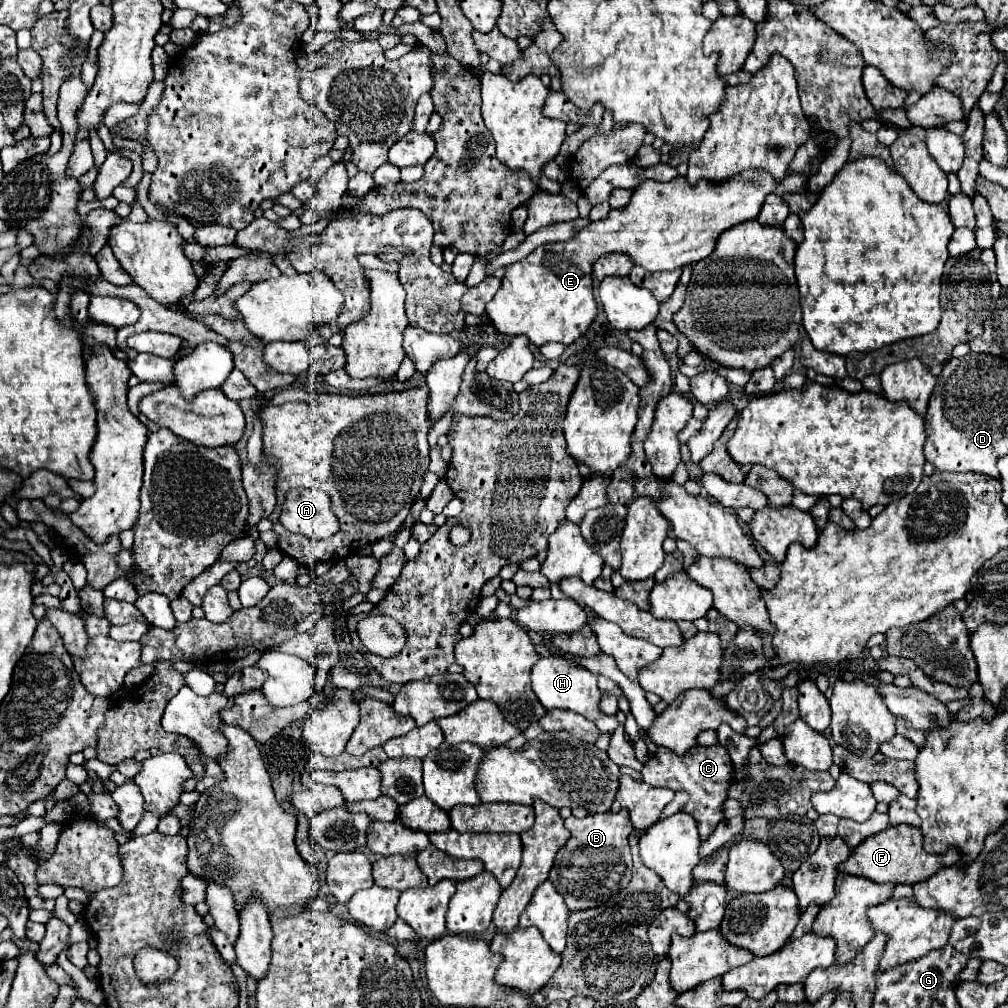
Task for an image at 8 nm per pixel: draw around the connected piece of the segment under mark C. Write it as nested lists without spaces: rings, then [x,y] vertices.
[[[721,744],[693,746],[685,756],[677,756],[667,748],[659,748],[659,752],[643,766],[641,774],[643,782],[651,786],[663,786],[674,792],[685,790],[689,793],[689,802],[681,806],[681,812],[687,812],[695,818],[701,842],[705,842],[723,820],[723,802],[727,800],[727,790],[733,782],[733,766],[729,752]]]

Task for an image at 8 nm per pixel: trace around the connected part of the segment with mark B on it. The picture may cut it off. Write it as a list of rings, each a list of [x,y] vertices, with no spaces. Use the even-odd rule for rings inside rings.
[[[605,812],[593,814],[587,818],[569,816],[565,820],[565,828],[571,832],[567,844],[557,852],[555,864],[549,872],[551,884],[565,898],[565,904],[571,912],[589,910],[611,896],[621,892],[631,880],[631,850],[627,844],[627,836],[633,830],[629,820],[629,812]]]

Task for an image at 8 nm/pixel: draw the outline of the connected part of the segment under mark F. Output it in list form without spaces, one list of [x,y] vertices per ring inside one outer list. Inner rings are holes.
[[[891,826],[885,832],[879,832],[877,836],[869,836],[869,840],[863,840],[849,856],[849,860],[845,860],[843,864],[839,864],[839,872],[845,874],[853,874],[853,876],[861,876],[879,884],[891,882],[891,884],[917,884],[927,880],[929,876],[933,876],[935,872],[939,872],[941,868],[947,866],[955,866],[959,862],[959,854],[955,848],[951,848],[947,854],[927,854],[923,850],[923,834],[919,828],[915,826]]]

